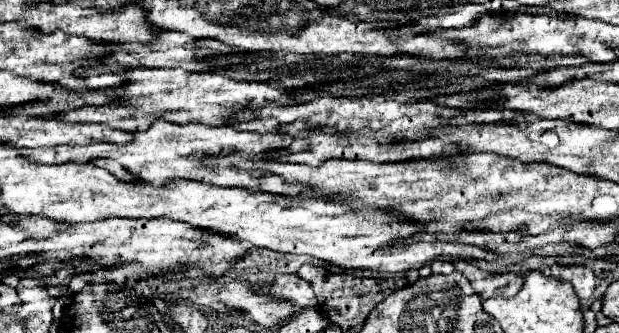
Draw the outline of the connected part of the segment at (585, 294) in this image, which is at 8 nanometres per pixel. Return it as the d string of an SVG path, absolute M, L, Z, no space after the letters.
M553 264L551 266L551 276L559 278L559 280L565 280L565 282L571 282L579 298L589 298L595 290L593 270L589 266L583 266L583 264L571 264L571 266Z

